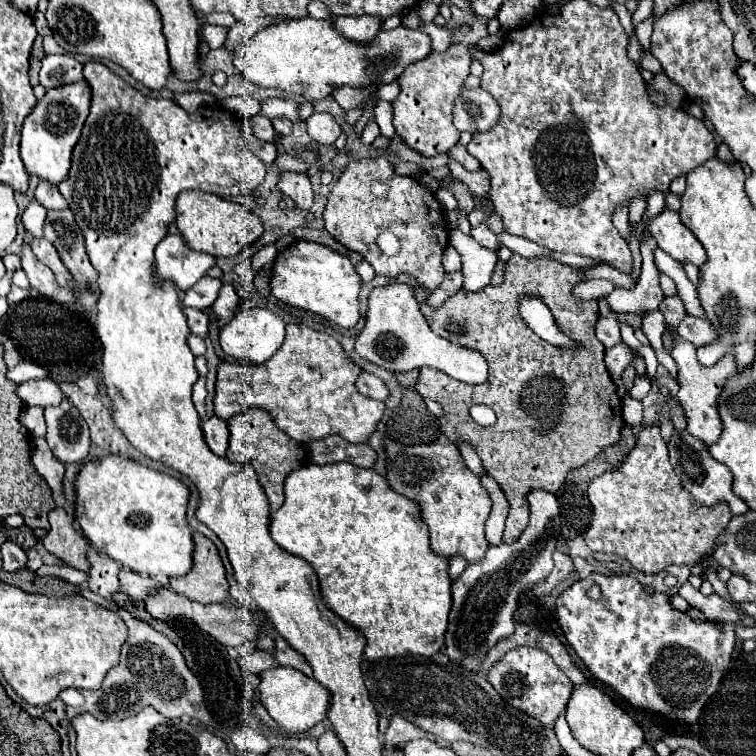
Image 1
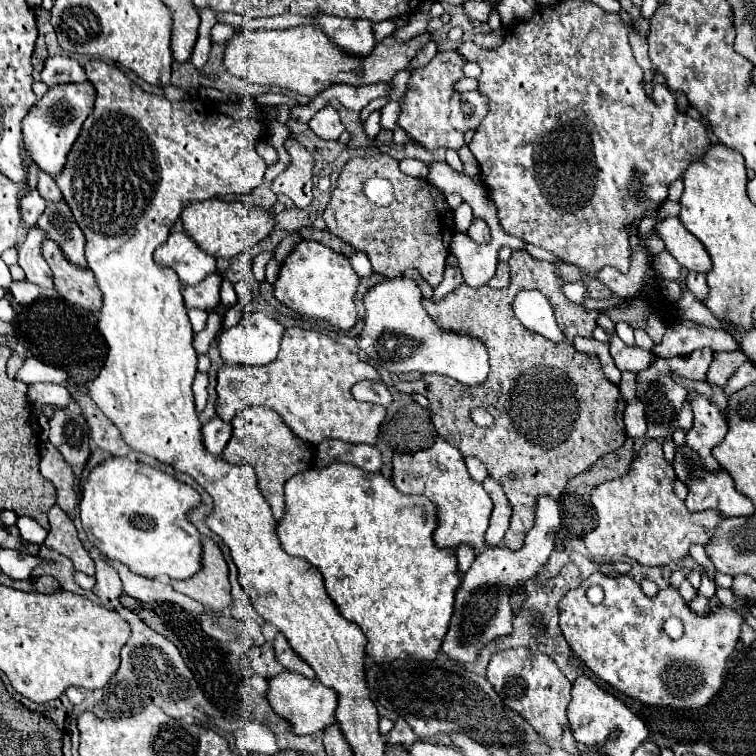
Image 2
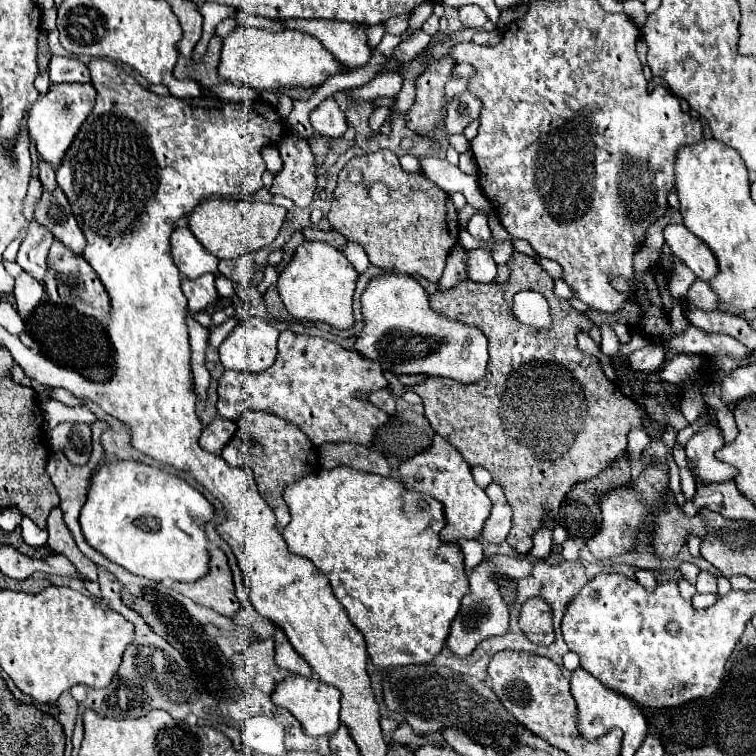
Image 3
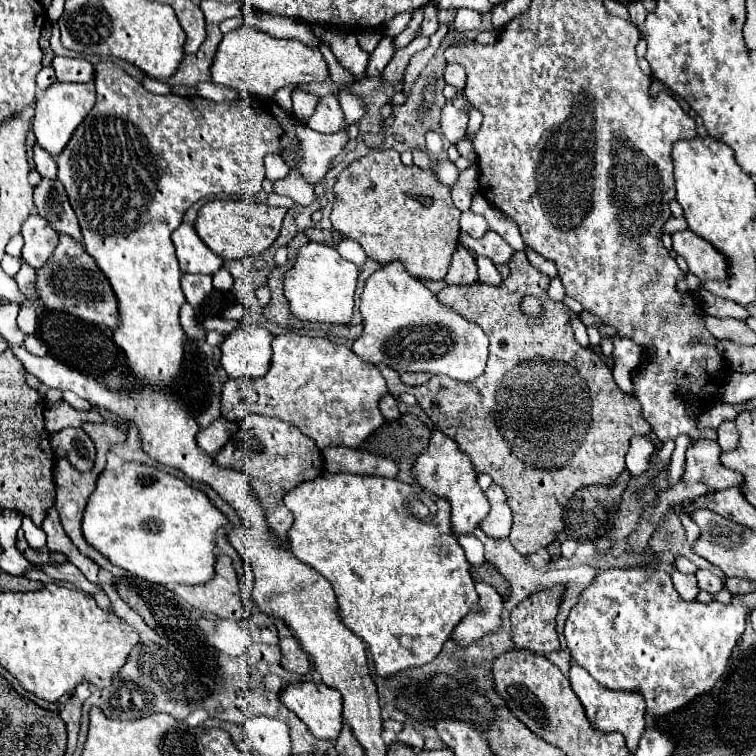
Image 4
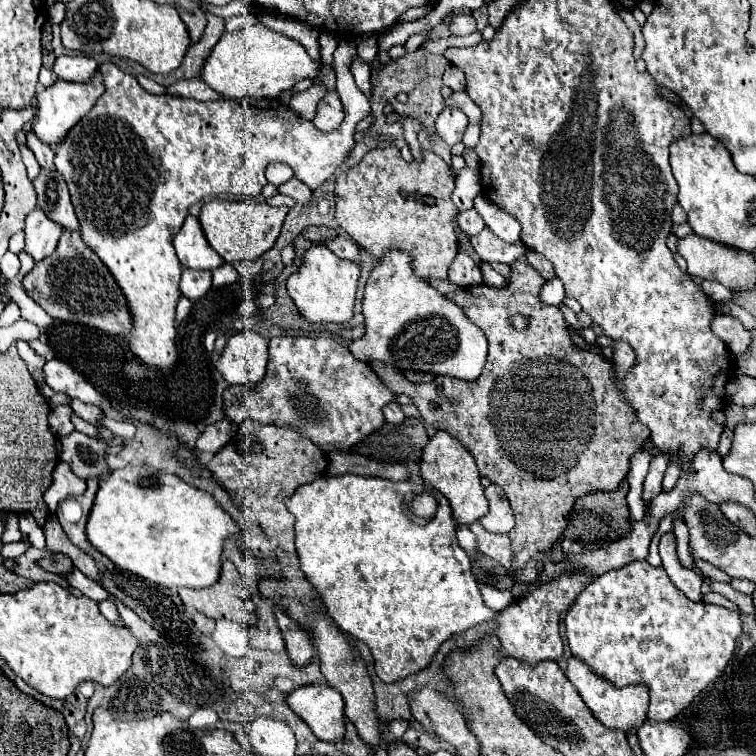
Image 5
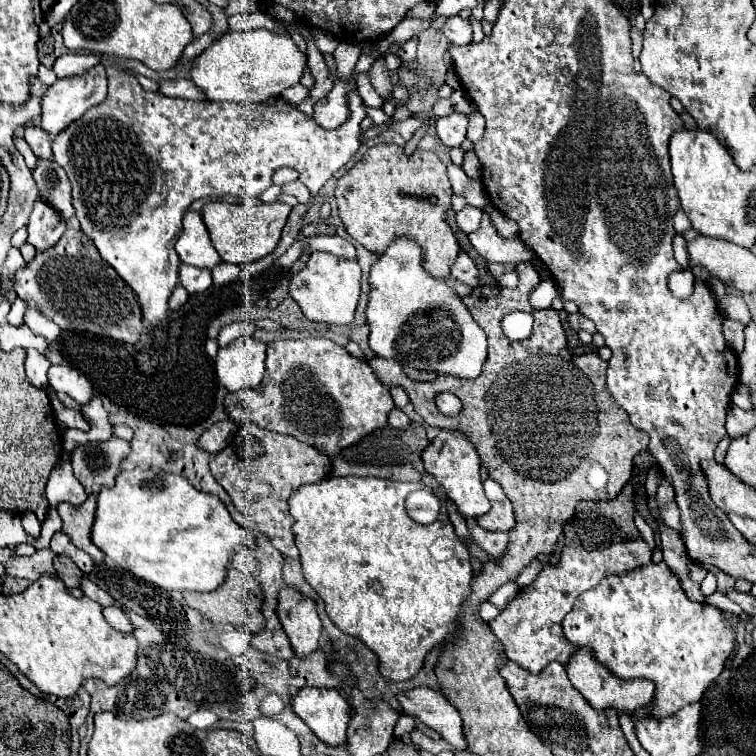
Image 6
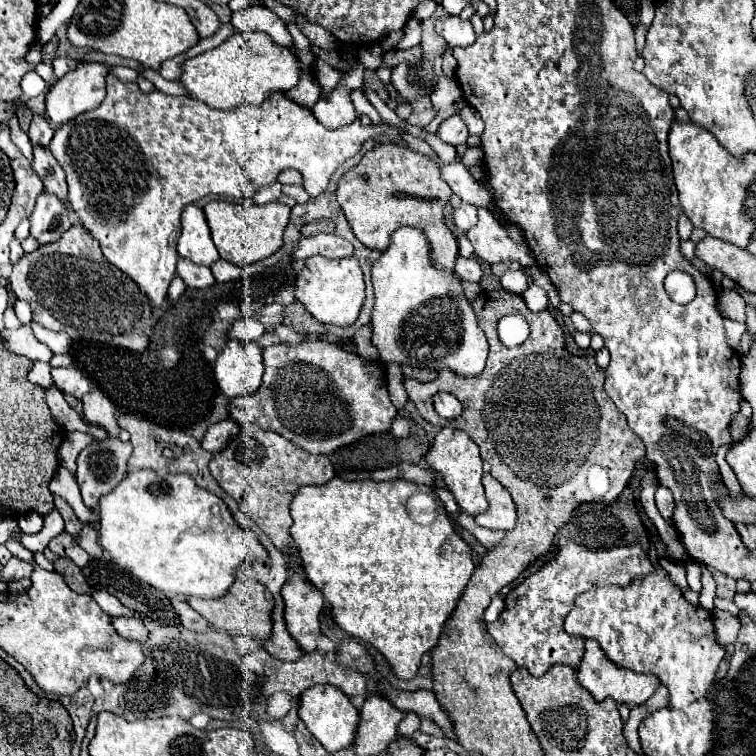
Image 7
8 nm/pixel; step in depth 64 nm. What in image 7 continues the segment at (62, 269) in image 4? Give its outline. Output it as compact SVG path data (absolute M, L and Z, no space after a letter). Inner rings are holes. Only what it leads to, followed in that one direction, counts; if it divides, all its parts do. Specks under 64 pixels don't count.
M76 224L70 230L66 230L60 240L52 244L42 244L38 250L24 254L14 264L10 286L18 296L18 300L26 300L32 306L34 322L40 322L44 328L54 332L66 332L74 342L90 340L90 342L106 344L108 340L108 346L146 352L150 346L154 326L160 322L160 316L152 308L148 296L140 290L140 286L132 278L128 278L122 270L118 270L114 264L110 264L104 258L98 240L92 234L88 234L88 230L84 230L82 224Z

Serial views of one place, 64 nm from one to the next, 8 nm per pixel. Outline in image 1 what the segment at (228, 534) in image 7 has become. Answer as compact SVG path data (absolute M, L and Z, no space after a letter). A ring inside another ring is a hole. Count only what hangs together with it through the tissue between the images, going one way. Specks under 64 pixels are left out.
M122 456L82 466L76 478L76 522L92 546L142 576L186 576L194 566L194 530L186 522L190 488Z

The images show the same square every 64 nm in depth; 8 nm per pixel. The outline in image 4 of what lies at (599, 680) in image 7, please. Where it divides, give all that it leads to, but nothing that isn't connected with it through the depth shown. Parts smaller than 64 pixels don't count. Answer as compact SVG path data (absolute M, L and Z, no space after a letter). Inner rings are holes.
M578 664L570 666L568 678L570 678L572 690L580 698L580 702L582 702L582 706L586 710L586 716L592 722L592 726L596 730L600 730L600 732L620 732L620 734L624 734L628 750L634 752L638 748L638 740L640 740L640 736L644 732L644 714L646 714L644 696L640 692L632 692L632 690L610 690L610 688L598 684L588 674L588 670L584 670Z

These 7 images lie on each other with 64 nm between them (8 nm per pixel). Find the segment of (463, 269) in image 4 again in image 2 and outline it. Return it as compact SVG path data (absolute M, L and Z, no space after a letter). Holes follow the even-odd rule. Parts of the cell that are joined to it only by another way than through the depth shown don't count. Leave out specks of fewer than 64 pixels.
M446 266L446 270L444 270L444 278L442 278L442 282L440 282L440 286L438 288L434 288L434 300L440 300L442 296L446 296L448 292L452 292L458 284L462 284L464 282L464 278L462 278L462 272L460 272L460 268L458 266Z

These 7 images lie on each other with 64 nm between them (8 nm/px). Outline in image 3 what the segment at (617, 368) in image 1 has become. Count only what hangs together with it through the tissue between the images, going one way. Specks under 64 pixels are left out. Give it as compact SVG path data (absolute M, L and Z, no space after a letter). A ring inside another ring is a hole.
M602 324L600 326L602 330L602 342L600 342L600 348L604 354L608 356L618 356L618 350L620 350L620 342L616 338L616 334L612 332L612 328L608 324ZM650 342L638 354L632 354L628 358L630 366L634 370L640 370L640 372L652 372L652 370L656 370L662 364L662 360L664 360L664 350L662 350L662 344L656 344L656 342Z

